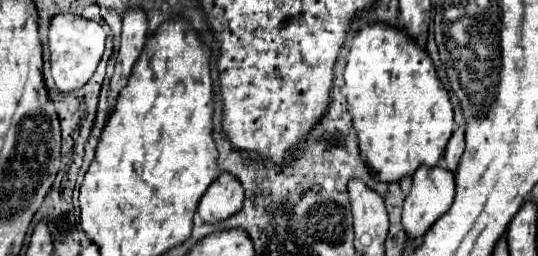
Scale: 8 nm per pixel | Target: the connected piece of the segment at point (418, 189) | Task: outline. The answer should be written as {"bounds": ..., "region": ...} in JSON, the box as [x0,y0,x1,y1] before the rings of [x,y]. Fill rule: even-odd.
{"bounds":[402,128,464,240],"region":[[[460,128],[452,134],[446,154],[444,154],[446,170],[440,166],[434,166],[434,168],[420,166],[420,172],[414,174],[412,190],[410,190],[410,196],[404,200],[404,212],[402,212],[402,226],[404,226],[404,232],[410,240],[422,238],[432,228],[432,224],[440,216],[444,216],[448,212],[448,208],[452,206],[452,202],[454,202],[454,172],[460,164],[462,154],[464,154],[464,130]]]}

